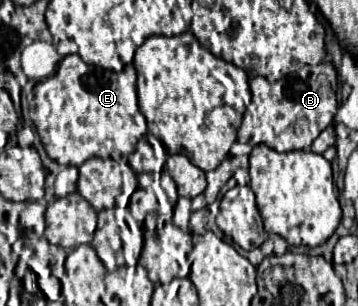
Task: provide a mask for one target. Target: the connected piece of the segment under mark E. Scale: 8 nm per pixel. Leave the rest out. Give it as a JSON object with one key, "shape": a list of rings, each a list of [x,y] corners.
{"shape":[[[69,54],[61,60],[57,72],[35,84],[35,108],[33,108],[33,124],[37,134],[45,146],[45,152],[51,160],[61,166],[81,166],[89,158],[119,158],[123,154],[131,154],[135,150],[137,140],[147,132],[145,116],[137,104],[135,90],[137,72],[133,64],[127,64],[123,72],[109,72],[97,66],[85,64],[79,54]]]}

